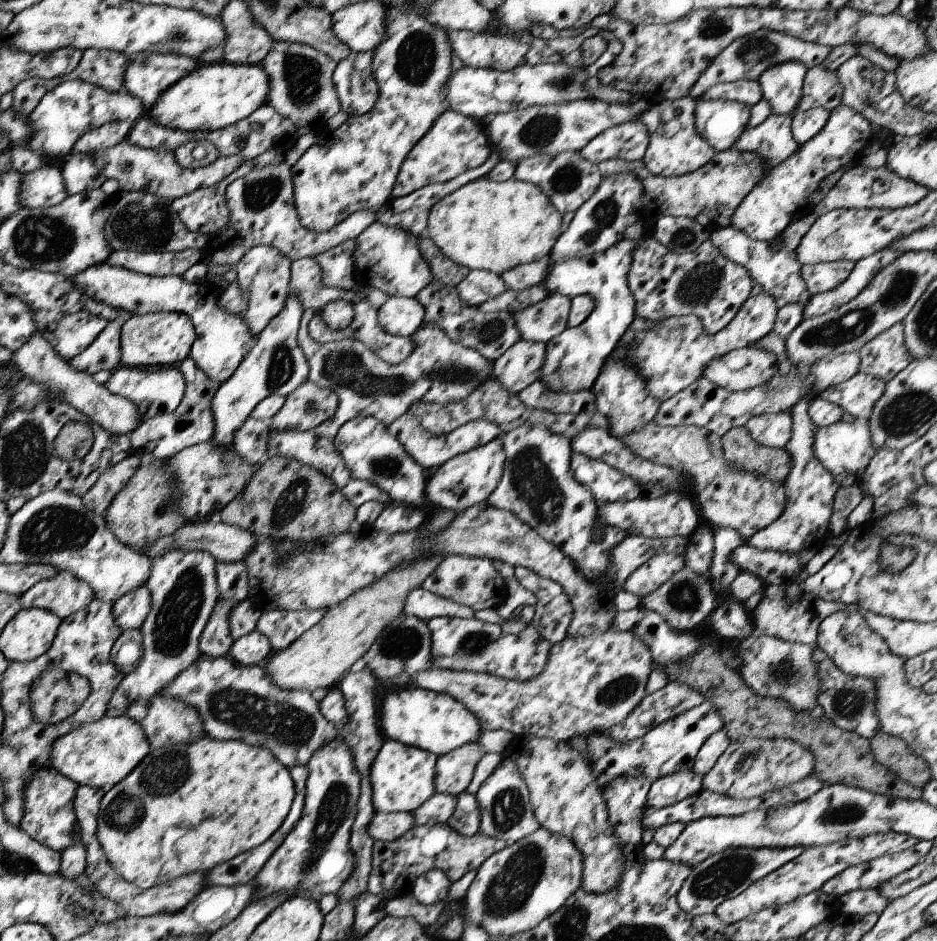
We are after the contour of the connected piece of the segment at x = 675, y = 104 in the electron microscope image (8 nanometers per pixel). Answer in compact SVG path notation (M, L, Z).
M686 95L681 99L660 99L659 103L643 112L637 119L649 130L649 143L642 157L652 175L679 177L704 166L715 155L715 150L698 134L695 125L697 97Z

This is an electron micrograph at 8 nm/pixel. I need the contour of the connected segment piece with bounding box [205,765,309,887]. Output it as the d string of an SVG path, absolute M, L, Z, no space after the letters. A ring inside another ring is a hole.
M298 765L297 767L292 767L289 770L289 773L295 786L295 797L290 812L286 815L284 822L282 822L282 824L276 829L276 832L260 846L243 852L242 854L236 856L236 858L232 858L232 860L225 863L220 863L218 866L212 868L212 870L209 870L205 876L205 882L208 886L224 885L231 887L234 885L252 884L254 877L258 874L258 872L260 872L260 869L266 864L266 862L268 862L268 859L275 853L275 850L280 846L280 843L284 842L288 833L296 826L296 823L302 816L304 801L306 798L305 782L308 778L309 772L307 765Z

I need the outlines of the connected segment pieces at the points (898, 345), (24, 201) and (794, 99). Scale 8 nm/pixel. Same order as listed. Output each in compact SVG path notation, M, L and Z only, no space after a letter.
M896 323L876 338L867 342L858 352L860 373L872 374L884 382L892 380L913 360L904 344L904 325Z
M44 160L41 169L21 176L19 201L22 207L49 208L60 204L68 196L61 171L48 160Z
M788 61L770 67L760 75L757 81L774 114L794 116L803 95L807 72L801 62Z

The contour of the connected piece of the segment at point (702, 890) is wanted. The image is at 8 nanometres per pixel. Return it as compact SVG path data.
M804 846L792 848L728 848L724 852L714 854L701 863L692 866L692 874L684 880L680 888L678 906L684 912L695 916L714 914L716 908L725 899L742 894L756 880L768 876L773 870L778 870L787 862L794 860L804 852Z

